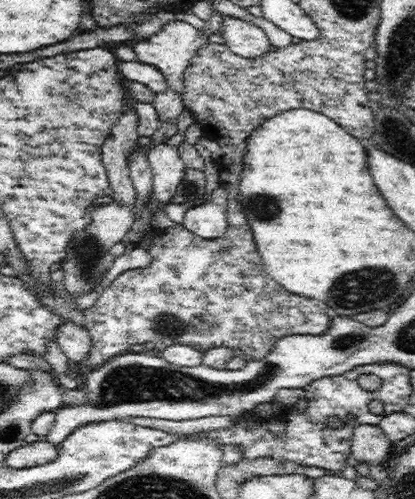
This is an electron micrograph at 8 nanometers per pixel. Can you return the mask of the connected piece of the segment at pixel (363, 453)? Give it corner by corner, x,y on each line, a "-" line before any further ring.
360,424
352,434
352,454
357,461
369,465
381,464
393,442
387,438
379,425

